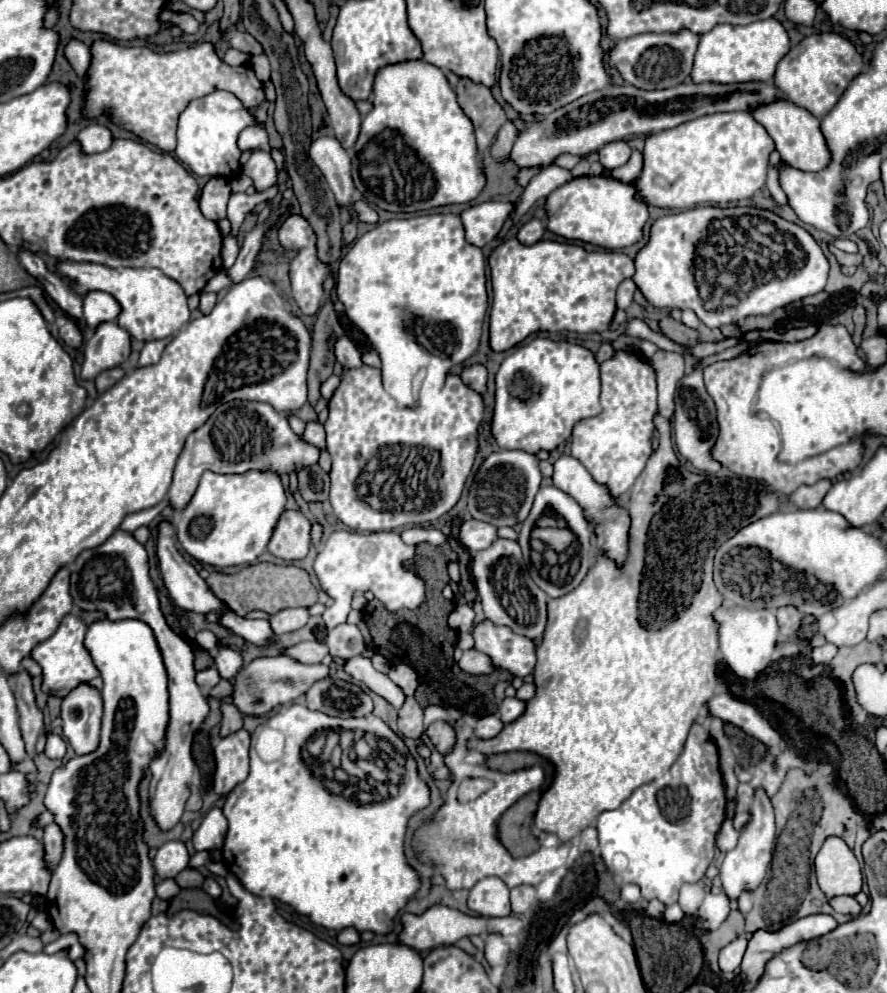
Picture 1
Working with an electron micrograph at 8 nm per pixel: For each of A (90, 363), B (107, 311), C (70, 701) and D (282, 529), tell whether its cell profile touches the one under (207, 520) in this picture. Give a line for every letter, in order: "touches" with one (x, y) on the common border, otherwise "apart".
A: apart
B: apart
C: apart
D: touches (275, 525)

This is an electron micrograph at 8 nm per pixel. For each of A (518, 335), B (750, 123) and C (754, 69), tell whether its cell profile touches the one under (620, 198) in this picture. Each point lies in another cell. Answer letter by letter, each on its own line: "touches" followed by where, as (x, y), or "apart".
A: touches (610, 249)
B: touches (637, 198)
C: apart

